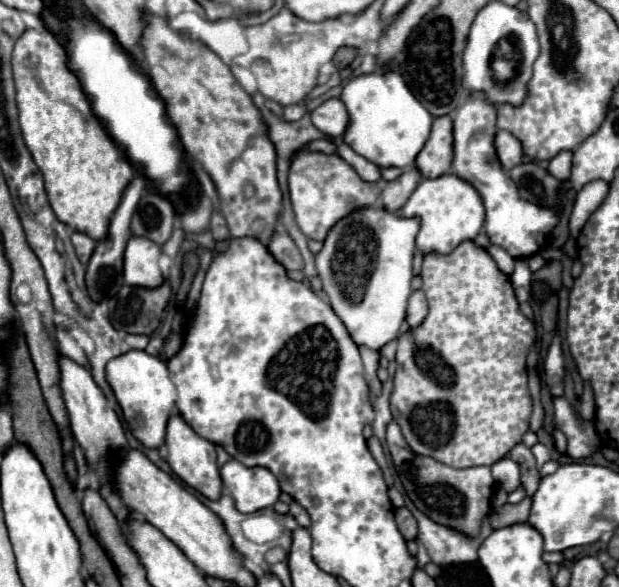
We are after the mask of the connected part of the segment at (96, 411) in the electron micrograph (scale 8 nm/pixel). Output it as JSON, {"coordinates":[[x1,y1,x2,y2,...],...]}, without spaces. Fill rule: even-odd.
{"coordinates":[[59,358,59,368,61,368,61,390,63,390,63,400,69,412,69,420,71,420,71,430,75,434,77,444,85,450,85,460,89,464,89,468,93,470,93,474,97,476,99,482,99,494,107,500,109,508,113,510,115,518,123,524,129,522,129,518,133,516,133,512,121,502,121,498,117,498,117,494,113,494,113,490,109,490,109,486,105,486,105,466,109,466,109,462,105,462,105,458,109,458,109,450,127,450,127,438,123,432,123,426,117,418,117,414,109,408,101,388,93,382,91,374,87,368,75,364,69,358]]}

